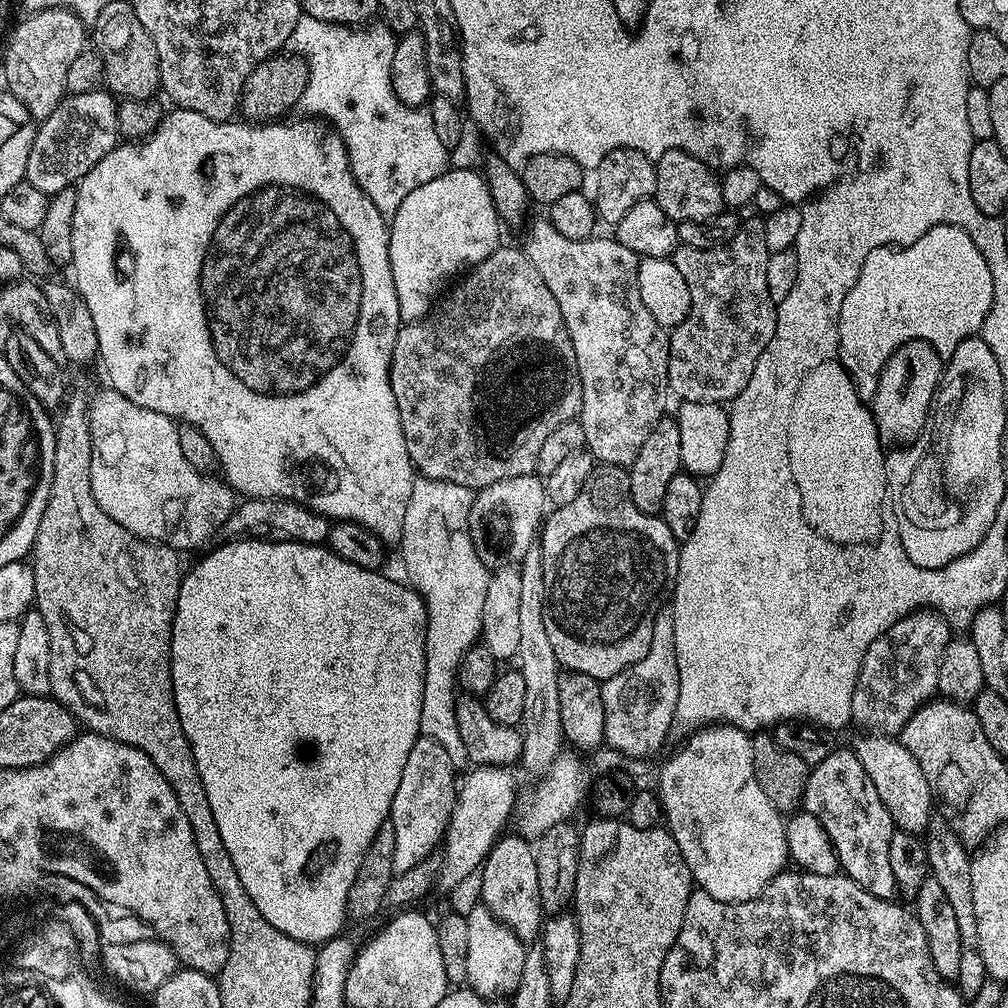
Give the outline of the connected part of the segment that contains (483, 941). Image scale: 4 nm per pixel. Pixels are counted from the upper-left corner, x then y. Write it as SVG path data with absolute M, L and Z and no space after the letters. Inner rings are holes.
M476 907L467 917L470 949L466 958L467 987L493 1002L499 1001L499 996L511 997L522 979L522 966L527 956L525 941L519 940L505 924L498 922L486 907Z

